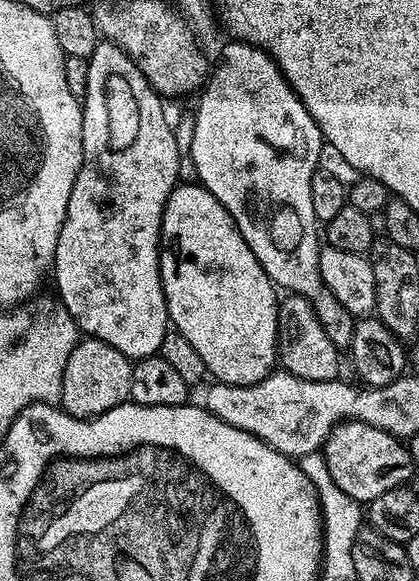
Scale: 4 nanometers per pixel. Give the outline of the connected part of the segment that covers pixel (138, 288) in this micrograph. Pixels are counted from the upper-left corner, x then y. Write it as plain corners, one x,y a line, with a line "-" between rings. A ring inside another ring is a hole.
101,42
93,50
87,65
89,66
89,86
86,94
81,98
83,106
83,165
77,174
77,182
73,182
73,194
69,194
67,217
61,226
61,234
57,234
53,265
56,288
54,291
57,293
58,300
65,306
65,310
69,310
69,314
77,322
80,333
113,346
113,350
121,350
121,354
125,354
134,362
144,360
147,356
156,355
165,334
169,330
167,303
161,286
161,274
157,270
156,249
159,247
165,202
171,191
175,189
175,185
181,180
181,176
179,176
179,140
175,137
170,122
167,121
167,112
163,109
164,101
159,93
151,89
151,83
145,78
145,74
141,74
141,70
137,70
133,61
116,44

